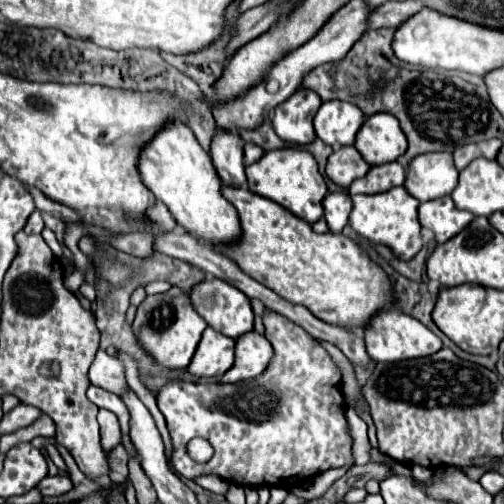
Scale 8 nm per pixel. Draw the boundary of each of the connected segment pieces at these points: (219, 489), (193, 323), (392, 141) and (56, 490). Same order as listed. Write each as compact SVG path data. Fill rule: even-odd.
M200 476L200 478L196 478L194 482L200 484L202 488L206 488L206 490L210 490L210 492L222 494L222 496L228 492L228 486L230 486L226 480L218 478L218 476Z
M172 286L164 294L146 296L146 300L138 306L138 314L132 322L134 334L138 336L140 344L156 358L158 364L166 368L188 366L206 326L208 326L206 320L202 320L202 316L198 316L198 312L194 310L190 296L178 286Z
M380 112L366 118L354 146L370 166L378 166L394 162L406 152L406 136L394 116Z
M46 476L38 488L42 490L44 496L60 496L60 494L66 494L74 488L72 480L68 476Z

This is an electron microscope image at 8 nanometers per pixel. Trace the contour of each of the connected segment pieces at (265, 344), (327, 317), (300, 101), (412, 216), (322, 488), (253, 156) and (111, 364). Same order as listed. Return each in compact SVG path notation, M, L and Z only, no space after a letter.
M246 332L242 338L236 338L236 360L234 366L220 378L222 382L240 382L246 378L258 376L272 360L272 344L258 332Z
M222 186L222 194L228 202L234 202L242 234L234 244L214 246L216 252L236 260L248 276L284 300L302 304L320 320L342 328L364 328L374 312L392 304L388 276L344 234L316 234L310 224L298 220L280 204L254 196L254 192L244 188Z
M300 88L294 92L286 102L278 104L272 116L272 126L274 132L290 144L310 144L314 136L312 128L312 118L318 112L322 100L314 90Z
M404 186L400 188L390 188L388 192L382 194L358 194L352 196L354 208L350 212L350 226L354 232L364 236L366 240L374 244L388 246L396 258L410 262L422 248L422 238L420 238L420 222L418 222L418 200L408 194Z
M347 467L330 469L323 474L317 475L315 482L309 488L294 487L290 490L292 494L305 500L320 497L330 488L330 486L348 471Z
M246 142L244 144L244 160L246 160L246 164L256 162L262 154L264 154L264 150L260 146L256 146L254 142Z
M98 350L96 352L96 358L90 366L90 372L88 372L88 378L94 386L98 388L104 388L108 392L114 392L114 394L122 394L128 384L126 384L126 378L124 378L124 366L120 360L116 360L114 356L110 356L106 350Z

